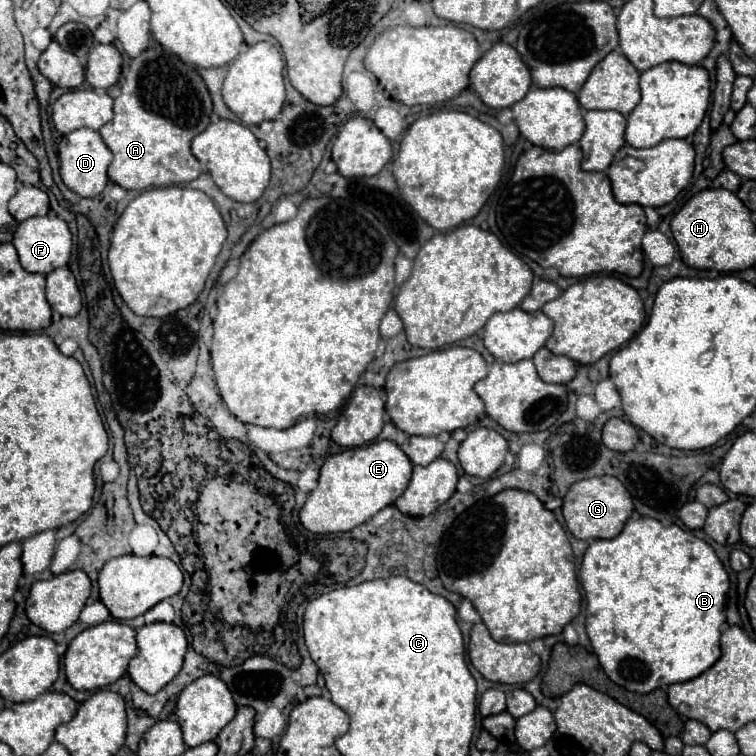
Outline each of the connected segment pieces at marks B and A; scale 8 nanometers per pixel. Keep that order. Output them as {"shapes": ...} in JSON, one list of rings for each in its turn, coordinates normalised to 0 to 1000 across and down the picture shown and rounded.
{"shapes":[[[[832,685],[824,704],[808,714],[784,714],[771,735],[771,746],[769,746],[765,758],[766,770],[775,795],[775,820],[774,831],[776,841],[782,849],[784,862],[792,870],[792,878],[798,881],[800,892],[819,907],[835,913],[835,915],[845,915],[845,918],[856,918],[864,915],[866,910],[874,907],[885,907],[893,902],[906,902],[914,899],[925,892],[930,892],[935,884],[940,884],[951,868],[951,841],[954,841],[954,828],[960,823],[959,802],[962,796],[962,786],[964,782],[964,762],[954,746],[954,741],[946,735],[946,728],[925,714],[922,709],[917,709],[914,704],[898,698],[898,696],[877,696],[872,688],[866,685]]],[[[197,63],[187,74],[176,77],[171,98],[160,114],[160,124],[149,138],[149,159],[139,164],[131,177],[142,196],[149,201],[149,214],[144,220],[144,238],[157,243],[165,251],[194,251],[208,246],[231,246],[258,238],[266,230],[263,212],[253,204],[253,185],[266,177],[276,164],[279,130],[271,116],[269,103],[258,90],[242,85],[224,66]]]]}

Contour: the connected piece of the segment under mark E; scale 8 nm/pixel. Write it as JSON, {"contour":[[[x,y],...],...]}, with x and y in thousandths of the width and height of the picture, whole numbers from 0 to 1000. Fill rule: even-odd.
{"contour":[[[499,582],[485,590],[440,601],[425,616],[422,640],[396,677],[398,693],[417,706],[462,704],[496,683],[504,672],[520,667],[536,651],[544,624],[544,608],[515,582]]]}

